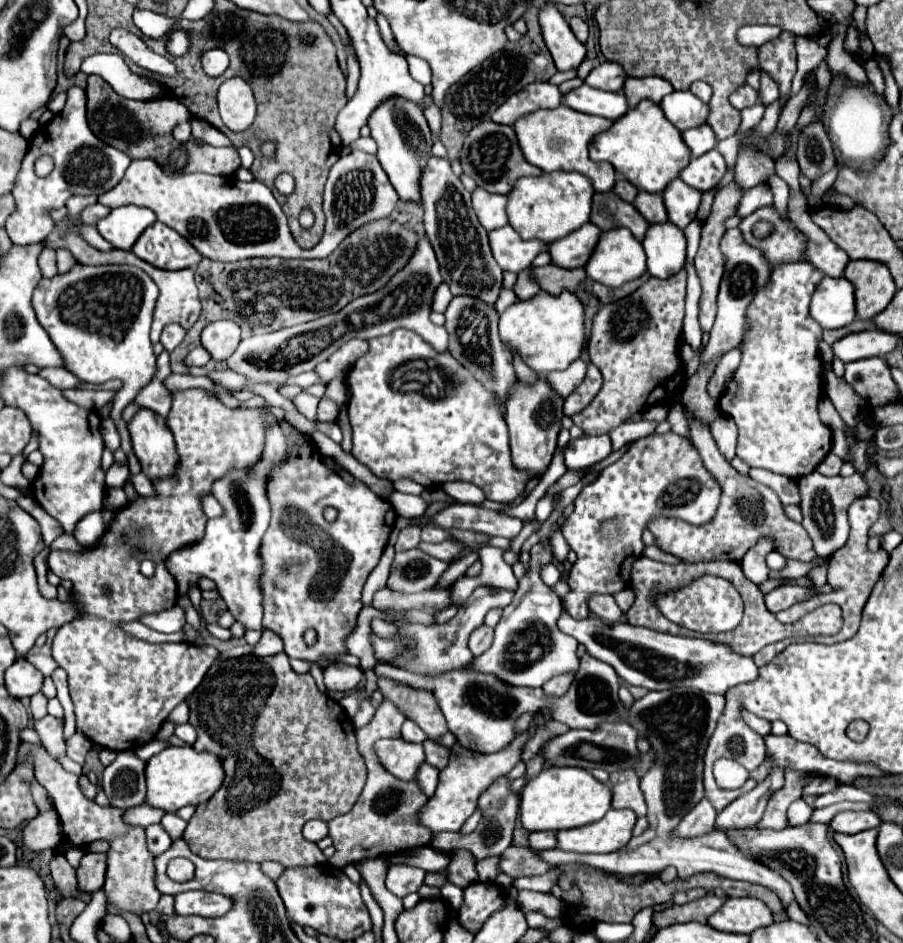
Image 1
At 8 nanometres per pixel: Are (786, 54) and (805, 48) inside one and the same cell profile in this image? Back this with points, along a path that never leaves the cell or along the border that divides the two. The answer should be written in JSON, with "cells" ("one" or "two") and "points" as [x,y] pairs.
{"cells":"two","points":[[789,99],[789,92],[791,91],[792,80],[797,71],[797,53],[795,48],[797,36]]}

